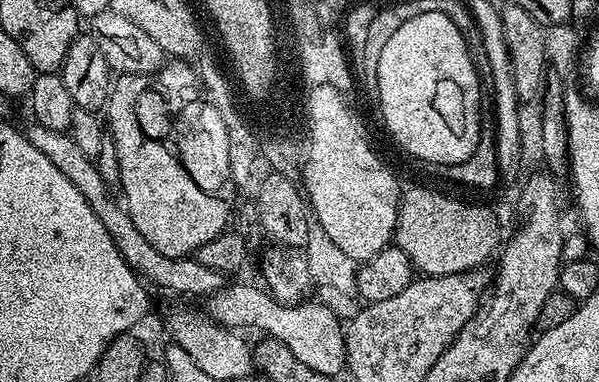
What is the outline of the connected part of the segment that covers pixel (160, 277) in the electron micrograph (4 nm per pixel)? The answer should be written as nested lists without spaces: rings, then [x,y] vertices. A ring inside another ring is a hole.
[[[30,121],[28,125],[29,127],[24,127],[23,130],[27,140],[31,140],[31,144],[35,144],[35,148],[39,148],[39,152],[43,152],[43,156],[47,156],[47,160],[51,160],[51,164],[55,164],[55,168],[59,168],[59,172],[63,172],[63,176],[67,176],[71,184],[75,184],[75,188],[79,188],[83,200],[91,204],[91,212],[99,216],[99,224],[103,224],[103,228],[107,228],[107,232],[115,240],[119,256],[127,260],[127,264],[138,278],[150,287],[158,286],[161,290],[170,290],[173,294],[186,294],[189,298],[201,298],[204,294],[212,296],[226,289],[226,275],[215,272],[215,268],[199,264],[196,256],[168,258],[163,256],[163,252],[151,248],[151,244],[147,244],[147,239],[139,232],[139,228],[135,228],[124,205],[120,201],[113,202],[114,195],[106,189],[96,161],[84,155],[79,149],[79,144],[75,144],[75,140],[67,132],[51,132],[51,128],[43,128],[43,124],[35,121]]]

